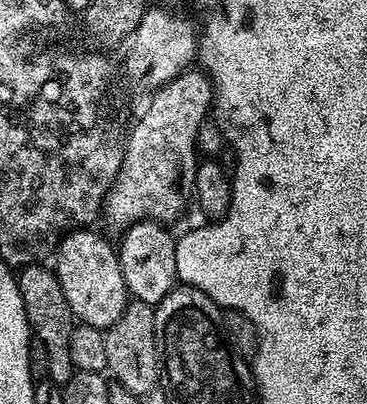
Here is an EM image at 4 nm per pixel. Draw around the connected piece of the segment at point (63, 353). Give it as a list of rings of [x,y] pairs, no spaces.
[[[34,264],[20,267],[16,271],[17,287],[19,296],[23,296],[25,305],[25,315],[29,321],[29,329],[32,337],[41,341],[41,346],[45,349],[45,358],[49,361],[48,377],[52,381],[63,384],[73,375],[73,361],[71,360],[71,332],[75,325],[75,315],[73,309],[67,304],[63,296],[63,288],[59,284],[56,273],[49,270],[45,264]]]

